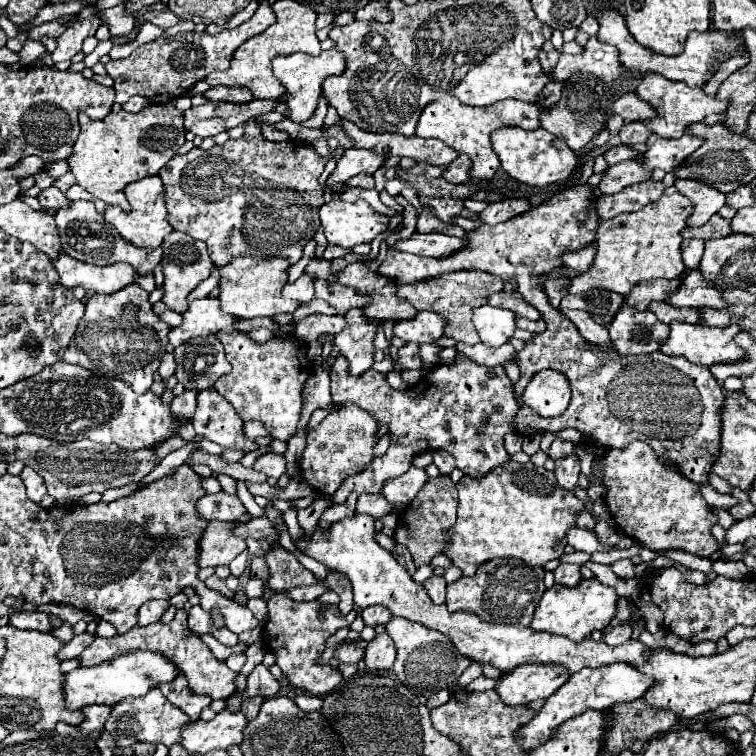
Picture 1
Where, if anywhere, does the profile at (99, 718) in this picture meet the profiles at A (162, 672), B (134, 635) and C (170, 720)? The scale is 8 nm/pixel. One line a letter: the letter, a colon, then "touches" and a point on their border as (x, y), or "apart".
A: touches (97, 704)
B: apart
C: touches (107, 718)

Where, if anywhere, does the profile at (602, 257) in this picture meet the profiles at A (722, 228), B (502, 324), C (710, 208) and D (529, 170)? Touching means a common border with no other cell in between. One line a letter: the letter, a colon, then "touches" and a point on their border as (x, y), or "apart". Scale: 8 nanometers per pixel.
A: touches (682, 231)
B: apart
C: touches (692, 204)
D: apart

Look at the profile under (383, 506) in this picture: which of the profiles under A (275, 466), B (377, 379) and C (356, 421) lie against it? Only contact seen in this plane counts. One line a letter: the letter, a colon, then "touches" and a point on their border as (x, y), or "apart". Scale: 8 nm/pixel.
A: apart
B: touches (363, 494)
C: apart

